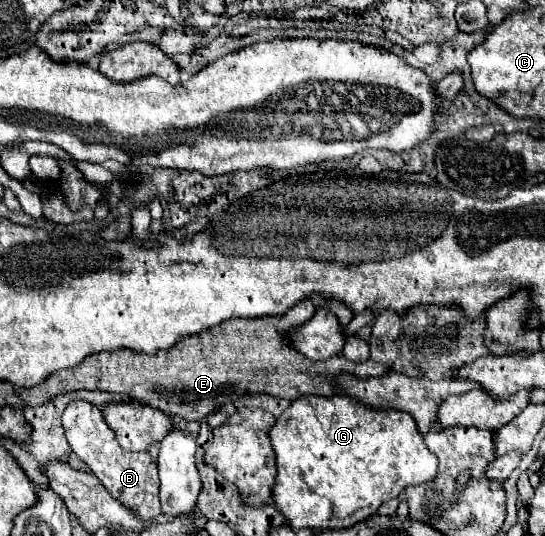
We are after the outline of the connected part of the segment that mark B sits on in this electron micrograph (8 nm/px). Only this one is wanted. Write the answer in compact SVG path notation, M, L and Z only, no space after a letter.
M72 401L62 417L68 443L80 461L102 481L102 485L124 505L132 507L140 519L156 519L160 515L158 501L158 469L148 451L124 451L106 425L98 407L86 401Z

